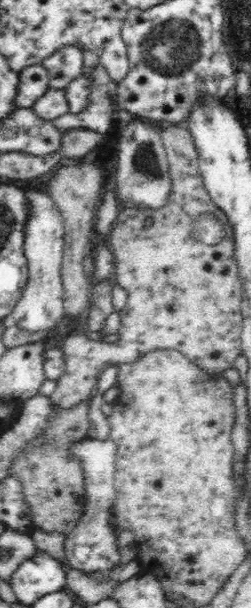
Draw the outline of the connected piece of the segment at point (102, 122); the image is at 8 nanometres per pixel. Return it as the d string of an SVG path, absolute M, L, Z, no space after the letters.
M99 63L91 69L86 70L88 77L91 79L89 102L87 108L73 114L67 112L59 118L51 121L55 128L63 130L68 129L86 129L95 132L104 133L111 128L113 112L117 109L110 95L109 83L112 82L106 68Z

